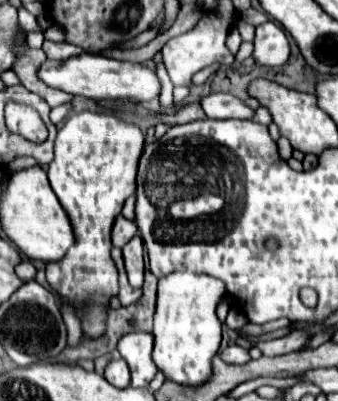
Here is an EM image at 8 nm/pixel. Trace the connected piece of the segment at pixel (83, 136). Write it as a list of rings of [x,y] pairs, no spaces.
[[[82,111],[72,113],[58,129],[54,143],[54,159],[48,165],[50,185],[68,213],[76,247],[62,261],[48,263],[46,279],[52,289],[70,301],[88,301],[88,317],[82,319],[82,329],[88,337],[104,331],[104,305],[118,293],[118,271],[110,257],[110,229],[120,215],[124,201],[136,191],[136,169],[144,147],[144,135],[136,123],[124,121],[114,113]]]

